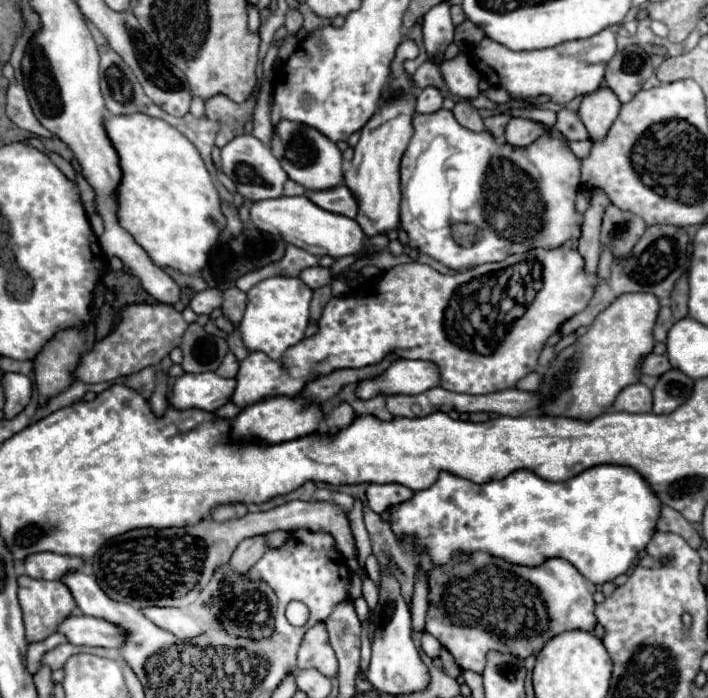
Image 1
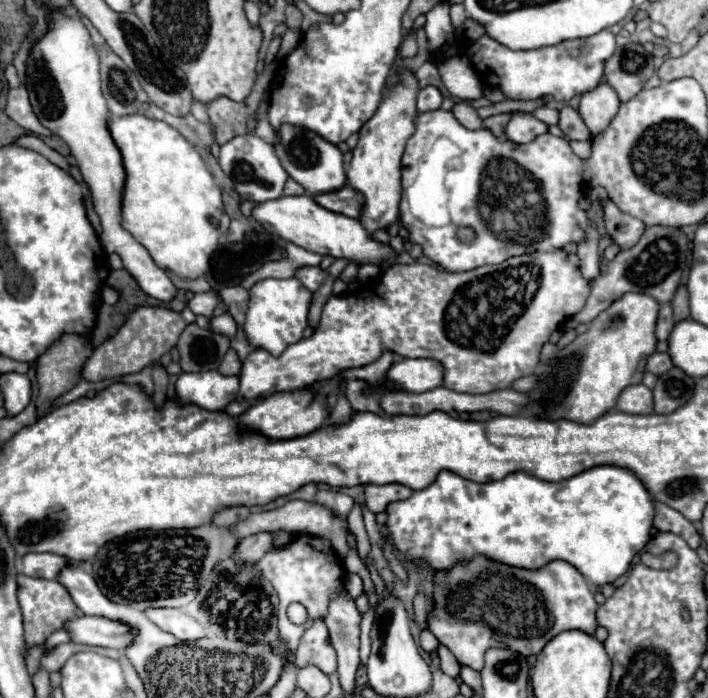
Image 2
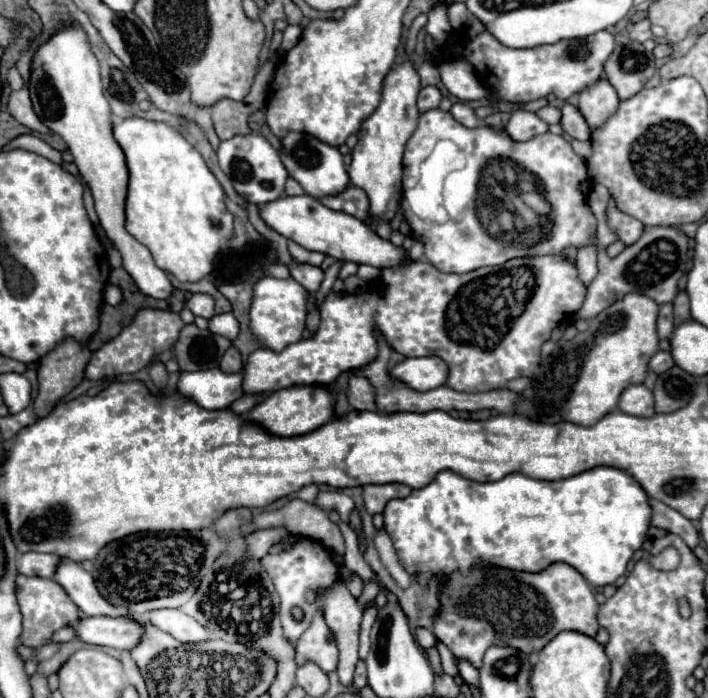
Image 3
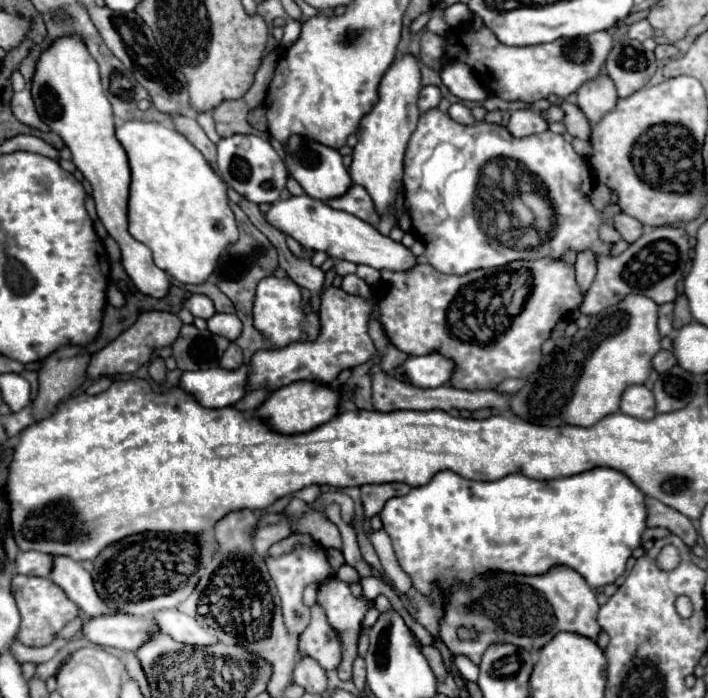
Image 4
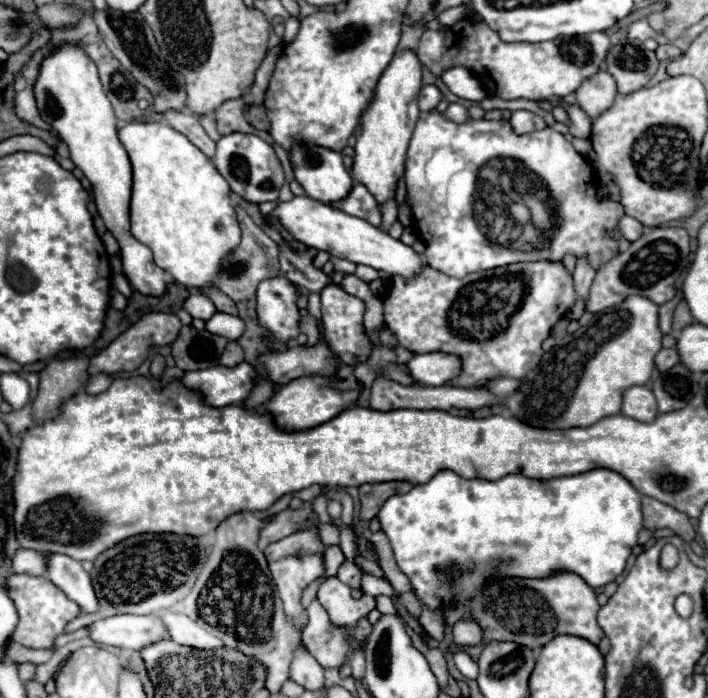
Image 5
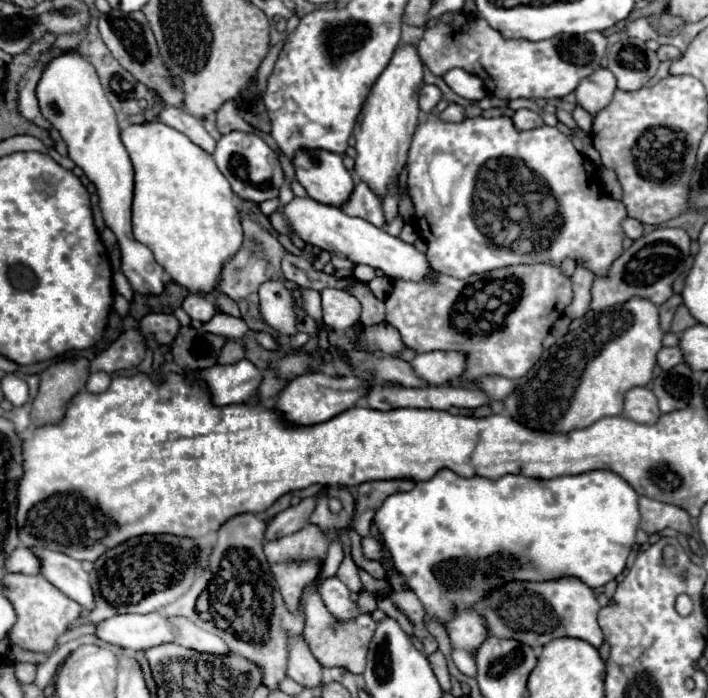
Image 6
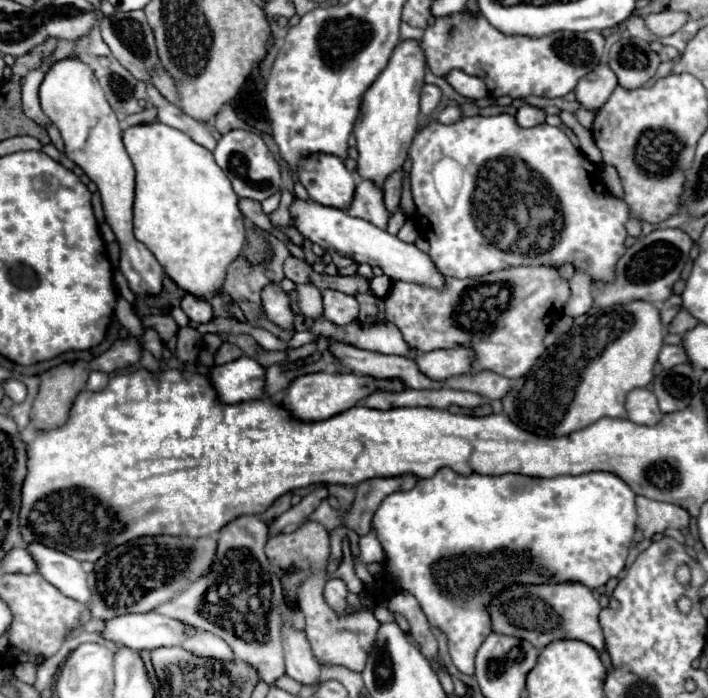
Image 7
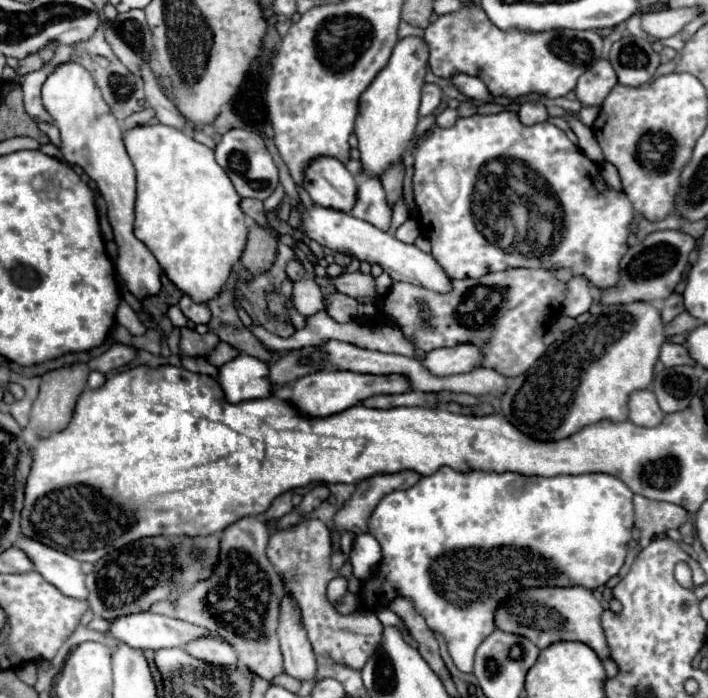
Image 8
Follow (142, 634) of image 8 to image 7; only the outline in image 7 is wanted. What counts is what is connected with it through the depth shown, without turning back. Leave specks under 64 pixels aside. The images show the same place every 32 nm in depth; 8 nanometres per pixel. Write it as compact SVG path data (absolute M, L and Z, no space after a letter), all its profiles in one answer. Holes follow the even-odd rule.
M146 612L124 614L106 620L106 630L102 636L116 642L118 646L128 646L132 650L152 650L162 646L180 646L188 636L188 630L180 620Z

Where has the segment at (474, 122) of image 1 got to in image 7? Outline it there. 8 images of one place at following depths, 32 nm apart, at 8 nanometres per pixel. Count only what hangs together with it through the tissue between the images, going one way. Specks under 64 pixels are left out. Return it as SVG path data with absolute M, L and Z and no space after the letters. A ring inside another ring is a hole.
M446 106L440 114L438 114L438 122L440 124L454 124L454 122L458 122L462 118L462 114L460 114L460 108L458 106Z

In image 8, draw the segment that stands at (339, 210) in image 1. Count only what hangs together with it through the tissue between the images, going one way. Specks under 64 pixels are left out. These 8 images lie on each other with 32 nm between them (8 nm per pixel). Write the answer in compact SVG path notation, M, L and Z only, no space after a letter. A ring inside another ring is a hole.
M366 178L360 184L358 200L356 200L356 206L352 208L350 214L364 220L364 222L370 222L372 226L376 226L384 232L390 228L392 208L386 200L386 192L384 192L382 182L378 178Z

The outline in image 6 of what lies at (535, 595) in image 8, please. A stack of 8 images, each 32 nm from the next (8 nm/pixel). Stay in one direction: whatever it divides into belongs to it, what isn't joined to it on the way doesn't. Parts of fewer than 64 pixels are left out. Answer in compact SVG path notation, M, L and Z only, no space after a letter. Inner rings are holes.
M562 578L550 582L508 582L478 602L478 608L486 616L492 636L514 638L518 642L530 644L532 648L542 648L548 642L564 636L580 638L594 648L600 648L604 642L596 620L600 604L594 592L578 578Z

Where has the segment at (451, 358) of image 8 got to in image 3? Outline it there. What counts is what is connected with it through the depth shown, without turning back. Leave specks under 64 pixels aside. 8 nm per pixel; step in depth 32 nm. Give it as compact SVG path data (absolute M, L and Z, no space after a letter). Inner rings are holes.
M438 356L406 358L390 372L390 376L414 390L438 388L448 378L448 364L444 364L444 360L440 360Z

